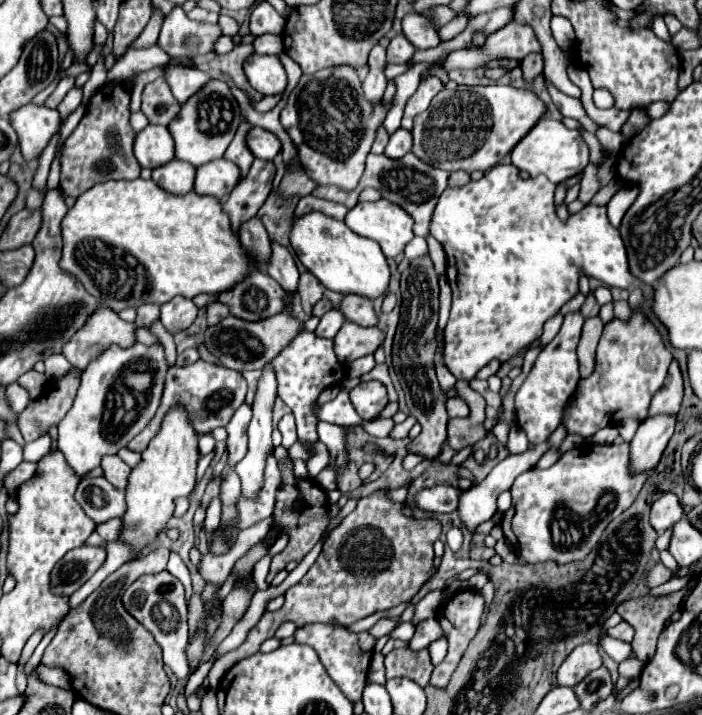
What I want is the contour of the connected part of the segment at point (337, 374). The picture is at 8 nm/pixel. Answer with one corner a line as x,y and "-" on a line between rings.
310,331
300,333
274,361
272,361
272,369
276,371
276,381
278,381
278,397
292,409
294,417
296,417
296,425
298,425
298,439
302,443
316,443
318,435
316,435
316,417
312,415
312,403
318,399
318,395
344,379
346,371
344,367
338,363
334,349
332,349
332,339
324,339
324,337
316,337

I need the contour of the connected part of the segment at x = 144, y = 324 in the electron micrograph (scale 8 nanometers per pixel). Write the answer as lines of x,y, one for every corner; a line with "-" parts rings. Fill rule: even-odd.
142,305
138,307
138,315
136,315
136,325
142,329
150,329
150,325
154,325
160,317
160,307
158,305

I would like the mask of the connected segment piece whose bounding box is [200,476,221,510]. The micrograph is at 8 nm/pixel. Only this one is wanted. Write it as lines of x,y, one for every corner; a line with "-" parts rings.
218,476
214,479
212,479
209,482
209,484
207,485
207,488
205,490
205,494
202,498
201,503
200,503
200,506
202,508
204,508
205,510
208,508
213,497
217,497
219,495
220,483
221,483
221,477

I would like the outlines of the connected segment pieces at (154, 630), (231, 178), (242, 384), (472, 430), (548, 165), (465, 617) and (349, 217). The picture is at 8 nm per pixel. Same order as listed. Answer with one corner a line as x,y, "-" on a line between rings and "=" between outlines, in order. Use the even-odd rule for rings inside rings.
168,571
142,575
126,589
126,593
122,595
122,603
128,609
128,613
154,635
156,643
162,647
164,663
174,671
174,675
180,681
186,679
190,671
184,653
188,643
188,623
186,623
186,603
184,603
182,583
176,577
172,577
=
214,159
212,163
204,163
196,169
194,191
200,195
212,195
216,199
228,197
232,189
238,185
240,169
236,163
228,163
226,159
=
202,359
196,361
196,363
192,363
192,365
170,367
168,375
166,375
166,383
164,383
162,403
160,403
156,415
152,417
152,421
148,423
148,427
128,443
128,449
132,449
132,451
144,451
148,447
150,439
156,435
162,417
176,403
184,403
184,407
190,411
190,419
194,423
196,433
204,435
204,433
214,431
216,427
226,427
226,423
234,415
234,411
244,403
244,397
246,397
246,379
238,371
218,367
218,365
202,361
=
457,380
455,387
458,395
464,398
470,407
470,417
450,419
448,445
452,449
464,449
464,447
476,445
488,435
488,431
484,429
486,402
479,393
470,388
465,380
=
540,119
536,127
512,149
512,163
526,171
528,175
546,175
554,185
564,183
566,179
578,175
584,171
584,167
590,163
590,149
582,135
578,131
568,129
562,121
554,119
=
462,591
454,595
444,609
438,613
438,621
448,637
448,655
440,665
434,667
430,685
446,687
450,675
458,667
462,653
466,651
468,643
474,639
480,627
480,615
484,611
484,597
480,591
=
388,199
358,201
346,213
346,225
368,239
374,239
388,259
398,257
406,243
414,237
412,217

